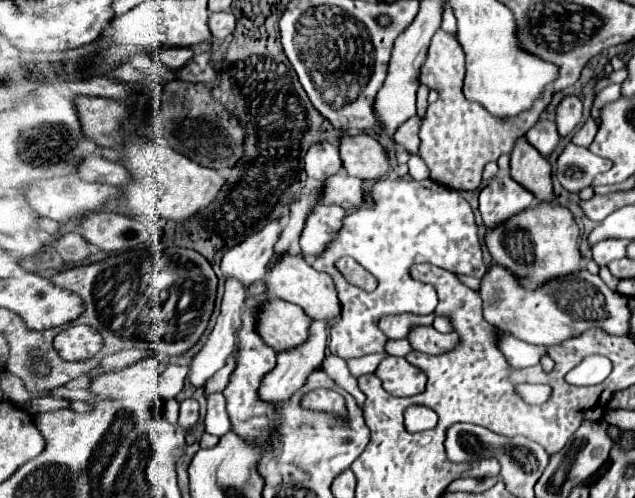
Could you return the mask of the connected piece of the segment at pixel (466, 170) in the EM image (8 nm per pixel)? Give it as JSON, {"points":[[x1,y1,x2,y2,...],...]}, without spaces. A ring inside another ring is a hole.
{"points":[[437,31,425,65,421,67,419,81,439,91,439,99,427,107,421,123,419,138,419,155,425,161,431,179,439,185,451,187,455,191,475,191,481,185,483,167,489,161,497,161,499,155,511,153,515,141,523,137,539,119,541,111,547,107,539,103,529,113,523,113,515,119,495,119,477,103,469,103,463,97,463,77,465,77,465,53,457,41,457,37]]}

